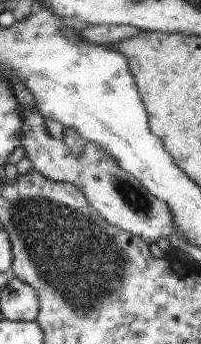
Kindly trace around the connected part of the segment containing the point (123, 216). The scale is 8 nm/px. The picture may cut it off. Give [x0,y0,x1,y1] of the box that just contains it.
[19,107,182,244]

